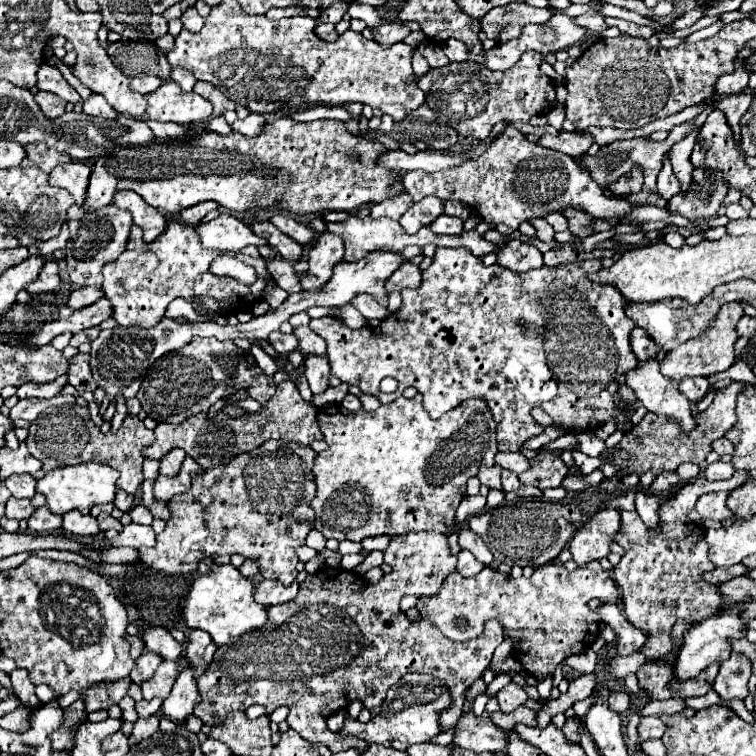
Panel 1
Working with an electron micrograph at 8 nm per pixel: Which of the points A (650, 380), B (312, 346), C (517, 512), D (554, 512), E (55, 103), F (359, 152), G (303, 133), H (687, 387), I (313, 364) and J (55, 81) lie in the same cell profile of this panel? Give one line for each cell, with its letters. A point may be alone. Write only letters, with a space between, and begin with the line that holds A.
A
B
C D
E
F G
H
I
J

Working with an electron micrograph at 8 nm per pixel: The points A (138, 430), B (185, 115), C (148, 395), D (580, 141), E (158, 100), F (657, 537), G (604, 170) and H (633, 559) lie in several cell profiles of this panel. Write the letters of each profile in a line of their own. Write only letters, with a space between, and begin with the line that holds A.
A
B E
C
D
F H
G

